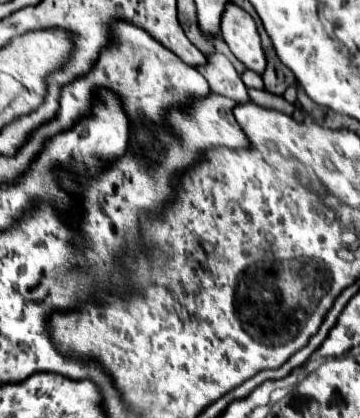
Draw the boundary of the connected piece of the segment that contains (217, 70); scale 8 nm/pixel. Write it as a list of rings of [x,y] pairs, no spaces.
[[[208,57],[208,65],[198,67],[198,71],[206,77],[210,83],[212,93],[224,95],[228,99],[234,99],[236,103],[246,103],[248,99],[248,89],[242,83],[240,75],[232,67],[232,63],[226,57]]]

